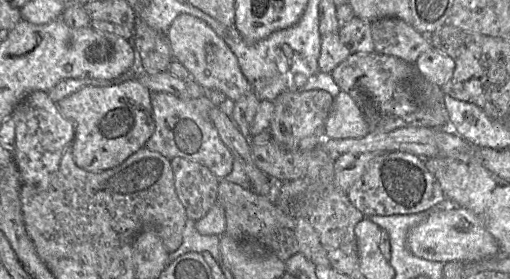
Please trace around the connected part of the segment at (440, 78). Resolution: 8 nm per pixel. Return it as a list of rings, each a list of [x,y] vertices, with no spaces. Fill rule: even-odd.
[[[431,48],[418,57],[415,67],[427,82],[442,88],[452,77],[455,62],[447,54]]]

